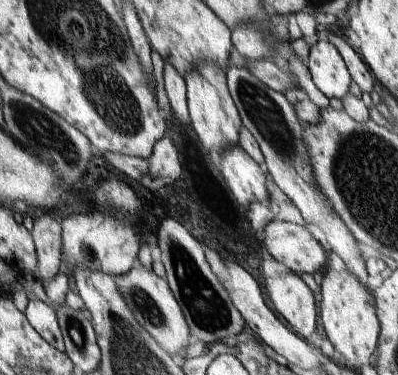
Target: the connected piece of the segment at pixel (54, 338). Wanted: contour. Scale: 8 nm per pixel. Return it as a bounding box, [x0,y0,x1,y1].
[24,301,65,351]

